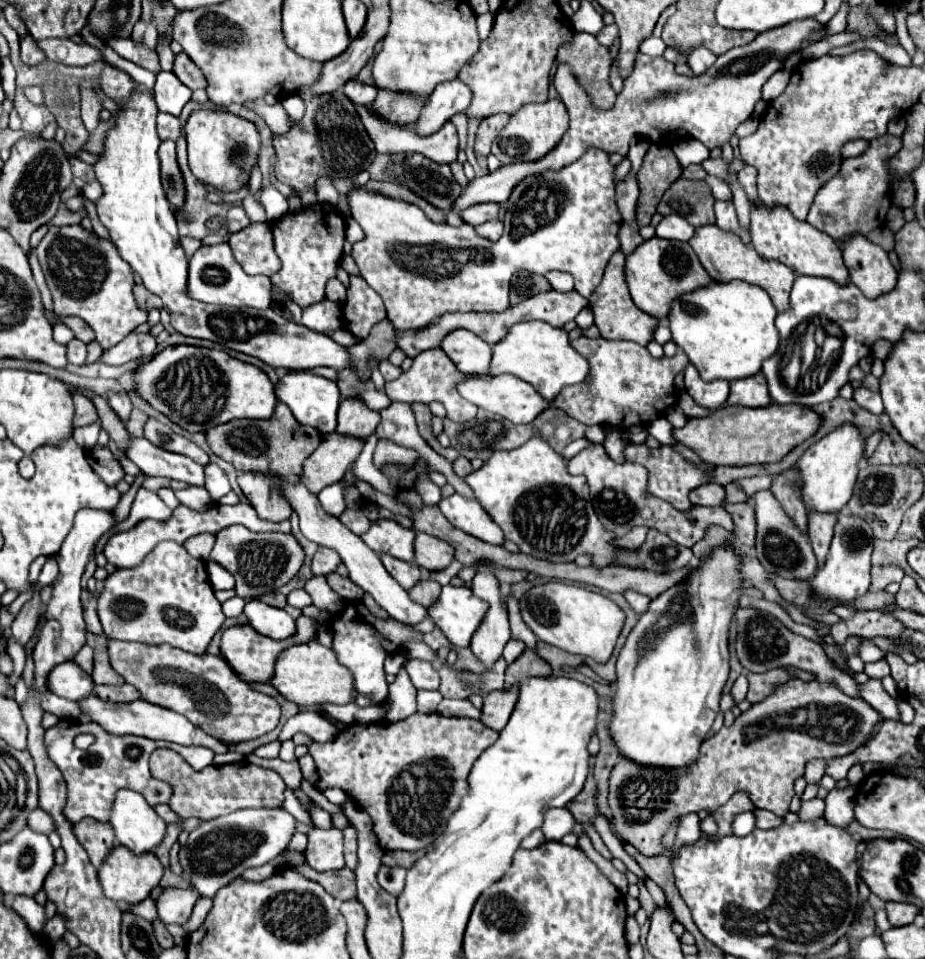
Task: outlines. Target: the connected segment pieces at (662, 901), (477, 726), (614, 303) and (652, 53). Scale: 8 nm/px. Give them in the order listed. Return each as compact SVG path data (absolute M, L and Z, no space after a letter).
M647 878L644 880L644 885L651 894L651 897L653 897L653 901L655 901L657 907L661 907L661 909L669 909L667 899L665 899L665 893L655 882Z
M415 713L403 721L397 721L397 723L371 723L371 725L349 725L347 729L343 729L333 741L329 743L311 743L309 745L309 755L315 759L315 767L317 767L317 773L319 773L319 783L317 783L317 789L319 791L325 791L327 787L339 787L343 789L347 795L351 795L373 819L373 831L379 839L379 845L383 851L395 851L395 849L401 849L401 851L417 851L417 849L425 849L429 847L443 831L445 831L445 825L451 817L451 813L459 807L461 799L465 797L465 793L469 791L469 785L467 785L467 777L469 777L469 771L475 763L475 759L487 749L491 747L495 741L497 741L499 733L485 727L481 721L475 721L475 719L467 719L467 717L443 717L439 713L431 713L431 715L425 715L425 713Z
M617 249L611 255L603 281L599 283L595 293L591 293L591 297L589 297L589 307L595 315L595 325L599 327L599 333L603 339L627 339L627 341L635 341L635 343L647 347L647 343L653 341L655 329L659 327L659 321L655 321L655 317L647 315L645 311L641 311L629 295L627 281L625 281L625 255L621 249Z
M649 37L641 43L641 51L649 57L659 57L665 53L665 49L667 49L667 45L659 37Z

